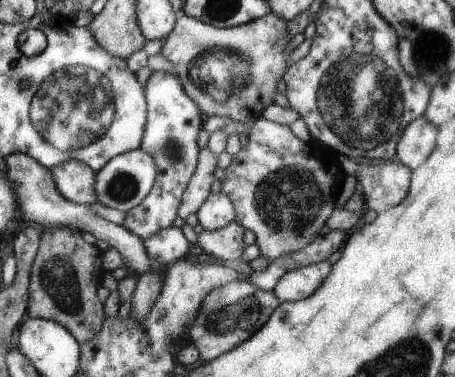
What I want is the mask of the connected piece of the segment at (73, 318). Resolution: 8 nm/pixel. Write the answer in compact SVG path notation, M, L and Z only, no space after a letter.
M65 225L47 228L33 268L28 316L57 322L65 326L79 343L88 342L100 334L107 310L110 310L99 298L101 274L107 272L104 252L83 231Z

